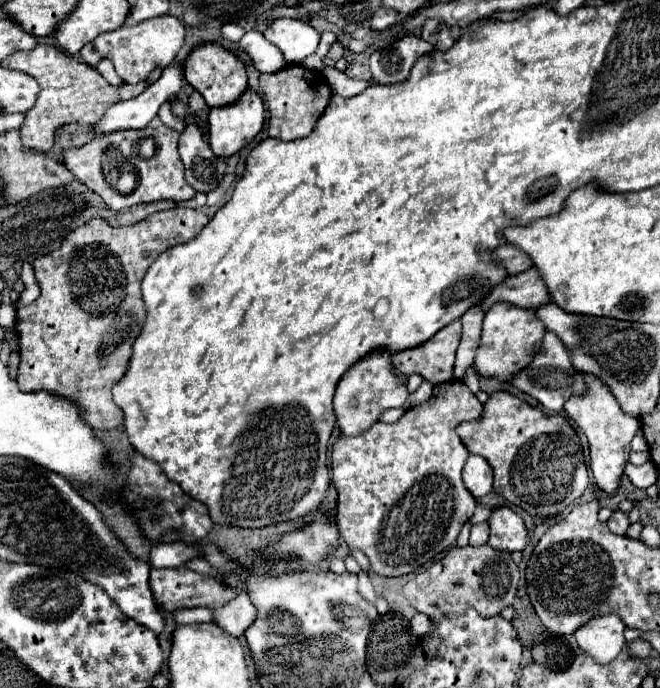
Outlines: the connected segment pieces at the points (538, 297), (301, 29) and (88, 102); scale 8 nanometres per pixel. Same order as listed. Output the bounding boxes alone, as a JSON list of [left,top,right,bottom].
[[479,269,551,311],[265,19,321,63],[1,43,145,151]]

